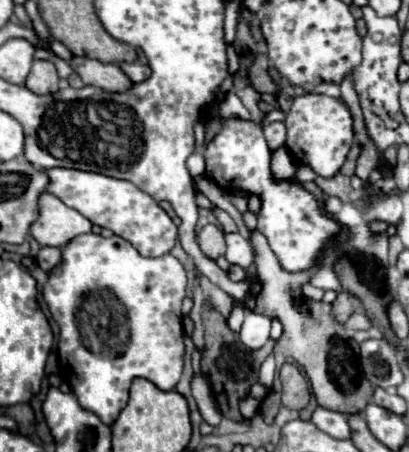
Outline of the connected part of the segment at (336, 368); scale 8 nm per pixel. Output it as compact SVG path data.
M258 230L252 232L252 248L254 248L254 264L256 264L258 276L256 276L256 282L252 284L252 290L248 292L246 304L252 312L268 314L282 322L284 334L276 342L274 354L292 356L300 366L304 366L320 406L328 410L344 412L344 414L362 412L370 402L374 388L366 380L360 368L358 350L348 338L344 324L340 324L334 318L332 304L316 302L302 294L302 286L312 280L314 272L312 270L298 272L298 274L284 272L278 264L278 258L270 250L266 238Z

